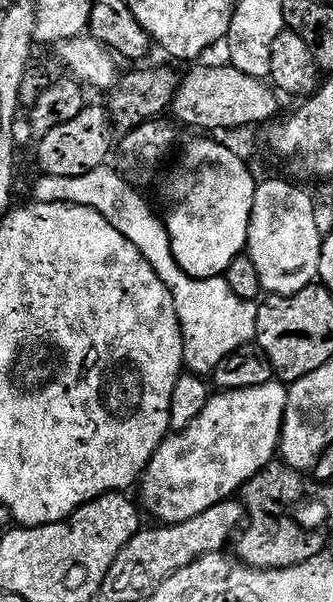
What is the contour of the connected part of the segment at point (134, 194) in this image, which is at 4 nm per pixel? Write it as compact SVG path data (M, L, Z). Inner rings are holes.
M103 165L88 175L76 175L72 179L45 175L39 178L36 200L40 203L64 203L97 209L110 204L108 216L112 225L140 251L173 297L173 306L181 325L183 364L193 374L201 377L213 374L216 366L229 354L257 340L258 305L253 300L246 301L236 296L223 276L197 280L180 268L171 249L165 220L159 214L157 216L147 201L136 190L126 186L109 166Z

